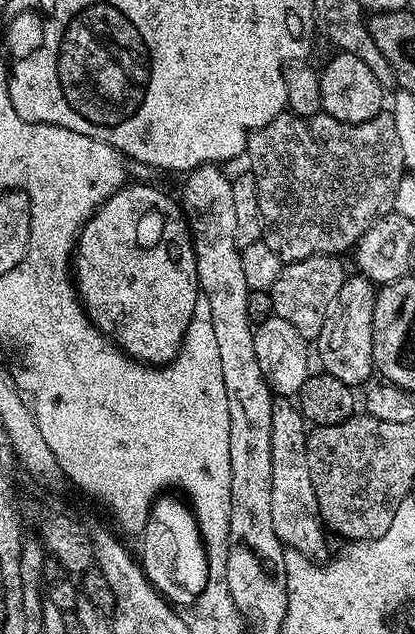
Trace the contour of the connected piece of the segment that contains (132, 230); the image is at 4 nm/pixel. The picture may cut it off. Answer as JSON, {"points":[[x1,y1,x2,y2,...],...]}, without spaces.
{"points":[[143,181,130,185,110,195,83,224,73,251,73,279,88,319,114,340,124,355,143,365,167,365,179,352,185,333,193,326,195,306,201,303,195,247,176,200,174,203,155,187,146,187,148,184]]}

